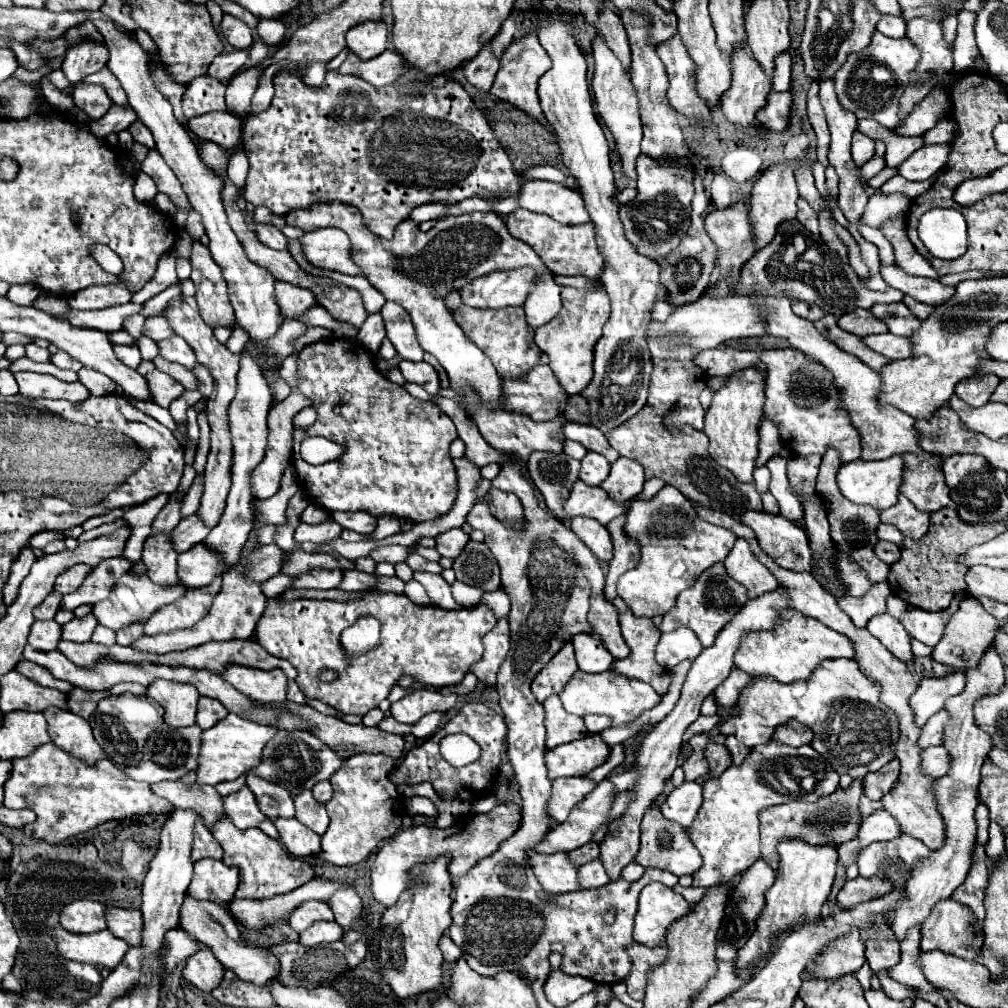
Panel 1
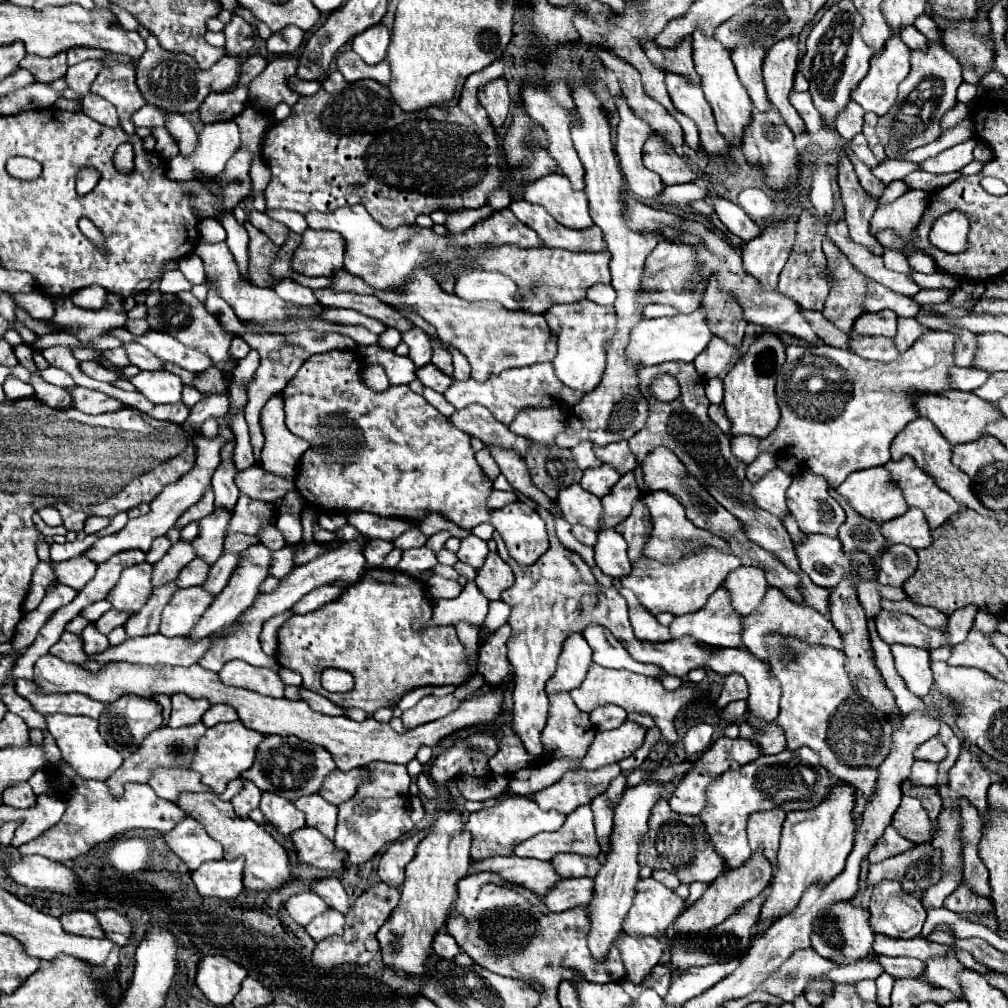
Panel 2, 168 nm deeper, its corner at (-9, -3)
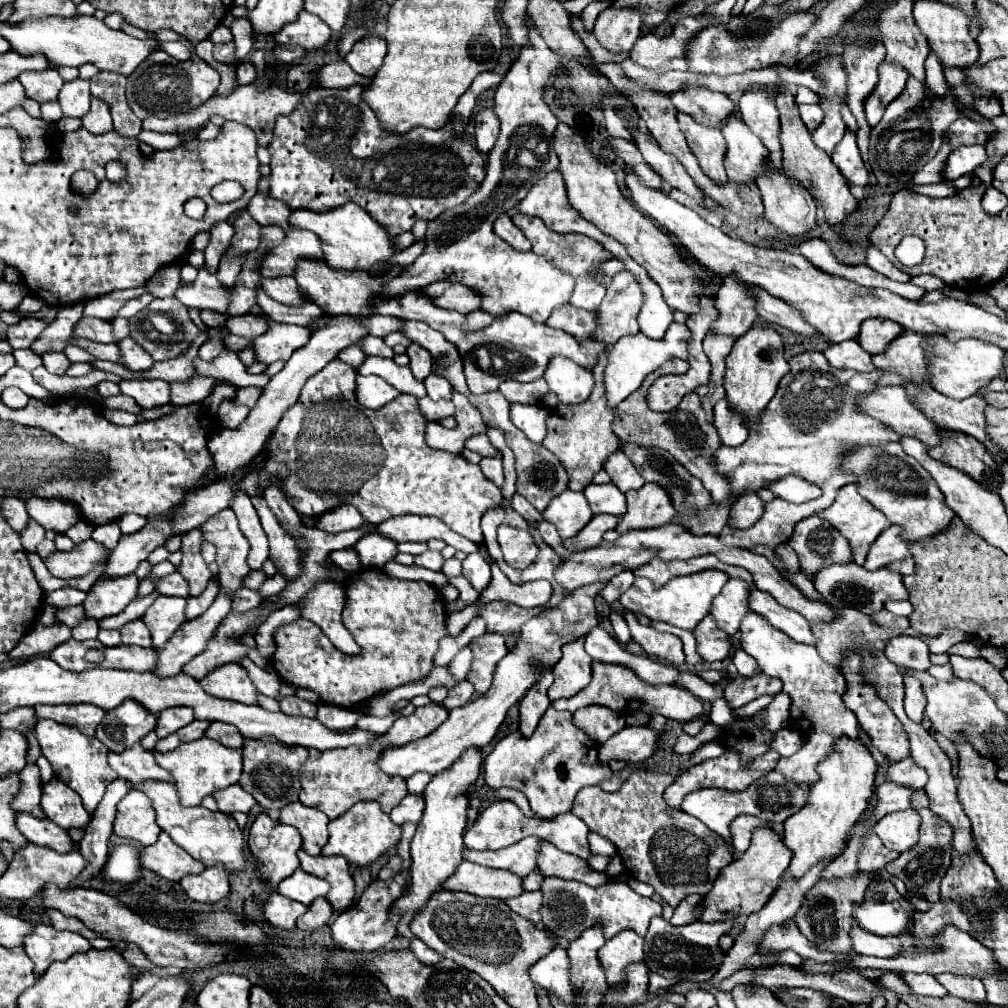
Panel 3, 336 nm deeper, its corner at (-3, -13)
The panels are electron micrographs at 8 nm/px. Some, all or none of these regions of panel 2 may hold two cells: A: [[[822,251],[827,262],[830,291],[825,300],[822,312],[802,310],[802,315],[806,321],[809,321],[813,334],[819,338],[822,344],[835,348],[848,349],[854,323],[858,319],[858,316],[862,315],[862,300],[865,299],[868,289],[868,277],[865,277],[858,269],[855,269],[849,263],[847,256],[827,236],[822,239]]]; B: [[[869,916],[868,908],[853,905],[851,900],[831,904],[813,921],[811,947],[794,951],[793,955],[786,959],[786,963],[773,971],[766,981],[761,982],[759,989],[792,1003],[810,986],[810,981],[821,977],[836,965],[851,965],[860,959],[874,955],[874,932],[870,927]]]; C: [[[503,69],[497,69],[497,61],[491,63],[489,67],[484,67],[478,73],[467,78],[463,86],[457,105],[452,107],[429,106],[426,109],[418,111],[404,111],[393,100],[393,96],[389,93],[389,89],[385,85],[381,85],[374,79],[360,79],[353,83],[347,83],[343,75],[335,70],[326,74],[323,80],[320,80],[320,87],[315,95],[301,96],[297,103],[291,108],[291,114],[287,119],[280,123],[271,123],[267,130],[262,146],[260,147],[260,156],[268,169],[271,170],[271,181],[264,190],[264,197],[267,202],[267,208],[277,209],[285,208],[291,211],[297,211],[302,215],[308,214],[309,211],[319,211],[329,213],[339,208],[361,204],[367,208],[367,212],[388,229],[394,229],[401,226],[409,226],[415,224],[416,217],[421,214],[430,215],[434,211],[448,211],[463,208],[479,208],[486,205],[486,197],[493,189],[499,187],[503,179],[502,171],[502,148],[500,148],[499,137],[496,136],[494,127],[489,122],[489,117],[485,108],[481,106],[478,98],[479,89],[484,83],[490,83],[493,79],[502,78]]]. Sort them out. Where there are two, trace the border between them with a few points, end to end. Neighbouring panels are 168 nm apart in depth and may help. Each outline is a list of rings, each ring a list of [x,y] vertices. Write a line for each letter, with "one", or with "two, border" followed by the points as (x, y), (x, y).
A: two, border (822, 312), (821, 314), (826, 319), (849, 335)
B: two, border (811, 947), (824, 957), (836, 964)
C: one

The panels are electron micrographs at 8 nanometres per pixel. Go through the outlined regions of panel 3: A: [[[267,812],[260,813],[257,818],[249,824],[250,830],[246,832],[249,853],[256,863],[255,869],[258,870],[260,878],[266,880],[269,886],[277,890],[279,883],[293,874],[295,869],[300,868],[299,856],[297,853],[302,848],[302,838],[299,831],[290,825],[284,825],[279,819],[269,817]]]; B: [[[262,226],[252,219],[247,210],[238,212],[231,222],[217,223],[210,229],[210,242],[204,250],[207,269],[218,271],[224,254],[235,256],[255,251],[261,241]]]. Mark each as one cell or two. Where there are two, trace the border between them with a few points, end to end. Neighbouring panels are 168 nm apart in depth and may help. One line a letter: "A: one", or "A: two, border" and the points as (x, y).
A: one
B: two, border (231, 222), (234, 233), (225, 251), (226, 253)

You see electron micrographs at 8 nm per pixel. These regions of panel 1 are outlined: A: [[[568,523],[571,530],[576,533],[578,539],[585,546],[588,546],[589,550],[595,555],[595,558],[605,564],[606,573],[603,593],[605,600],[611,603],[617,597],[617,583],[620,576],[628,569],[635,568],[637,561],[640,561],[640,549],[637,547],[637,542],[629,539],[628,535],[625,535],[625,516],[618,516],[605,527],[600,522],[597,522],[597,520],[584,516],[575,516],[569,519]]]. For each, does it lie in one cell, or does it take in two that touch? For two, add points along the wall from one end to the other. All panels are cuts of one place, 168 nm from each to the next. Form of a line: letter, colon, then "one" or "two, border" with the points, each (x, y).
A: two, border (605, 527), (612, 544), (611, 556), (605, 564)

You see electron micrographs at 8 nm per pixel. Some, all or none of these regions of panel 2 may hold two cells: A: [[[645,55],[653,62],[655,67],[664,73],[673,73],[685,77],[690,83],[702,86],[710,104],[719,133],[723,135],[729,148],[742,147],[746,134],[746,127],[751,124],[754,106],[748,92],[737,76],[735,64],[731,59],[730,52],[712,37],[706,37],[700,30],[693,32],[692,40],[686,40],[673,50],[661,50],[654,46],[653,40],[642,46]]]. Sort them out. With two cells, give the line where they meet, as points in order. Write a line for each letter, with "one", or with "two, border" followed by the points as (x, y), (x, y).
A: two, border (692, 40), (692, 60), (694, 68), (700, 77), (701, 85)

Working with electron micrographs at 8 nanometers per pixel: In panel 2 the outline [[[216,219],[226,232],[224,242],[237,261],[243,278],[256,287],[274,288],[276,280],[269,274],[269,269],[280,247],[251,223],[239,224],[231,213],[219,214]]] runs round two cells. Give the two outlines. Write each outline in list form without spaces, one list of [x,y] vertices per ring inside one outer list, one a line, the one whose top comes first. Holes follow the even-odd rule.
[[[222,213],[216,216],[226,232],[225,243],[229,251],[237,261],[239,272],[248,280],[248,233],[244,225],[236,221],[235,216],[231,213]]]
[[[245,222],[248,233],[248,280],[256,287],[272,287],[276,280],[269,274],[271,263],[280,247],[267,238],[267,235],[257,230],[251,223]]]

